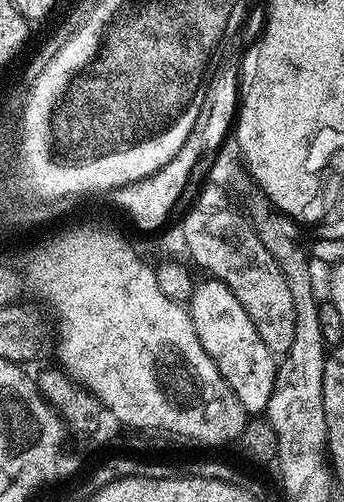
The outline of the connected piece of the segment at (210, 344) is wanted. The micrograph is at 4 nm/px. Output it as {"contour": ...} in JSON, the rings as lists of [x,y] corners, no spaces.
{"contour":[[[213,277],[203,280],[203,283],[202,280],[195,282],[188,304],[196,337],[200,337],[200,345],[204,345],[232,393],[236,393],[242,408],[247,413],[265,412],[277,377],[276,356],[264,341],[260,341],[256,325],[252,325],[248,313],[244,313],[244,305],[236,301],[232,289]]]}

